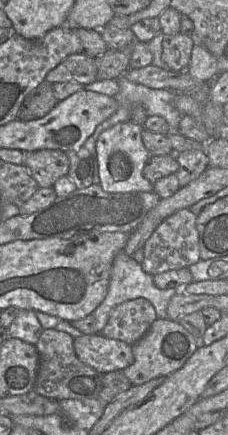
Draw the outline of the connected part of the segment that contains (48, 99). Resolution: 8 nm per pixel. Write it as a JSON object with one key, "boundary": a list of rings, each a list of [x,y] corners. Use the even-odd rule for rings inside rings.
{"boundary":[[[43,82],[24,99],[17,120],[30,121],[45,117],[57,104],[53,85]]]}

